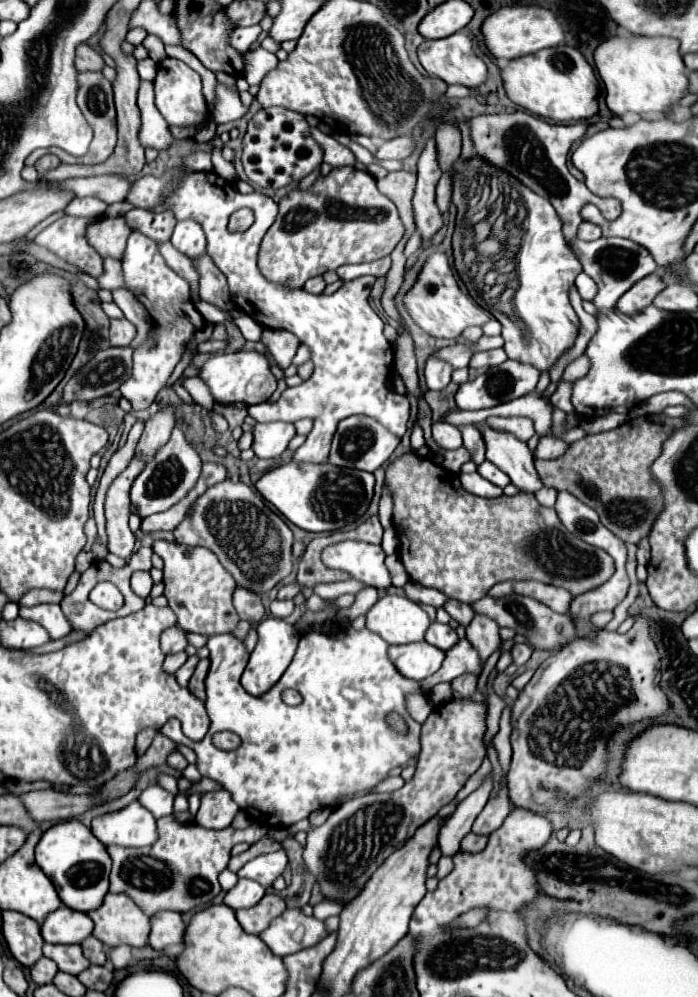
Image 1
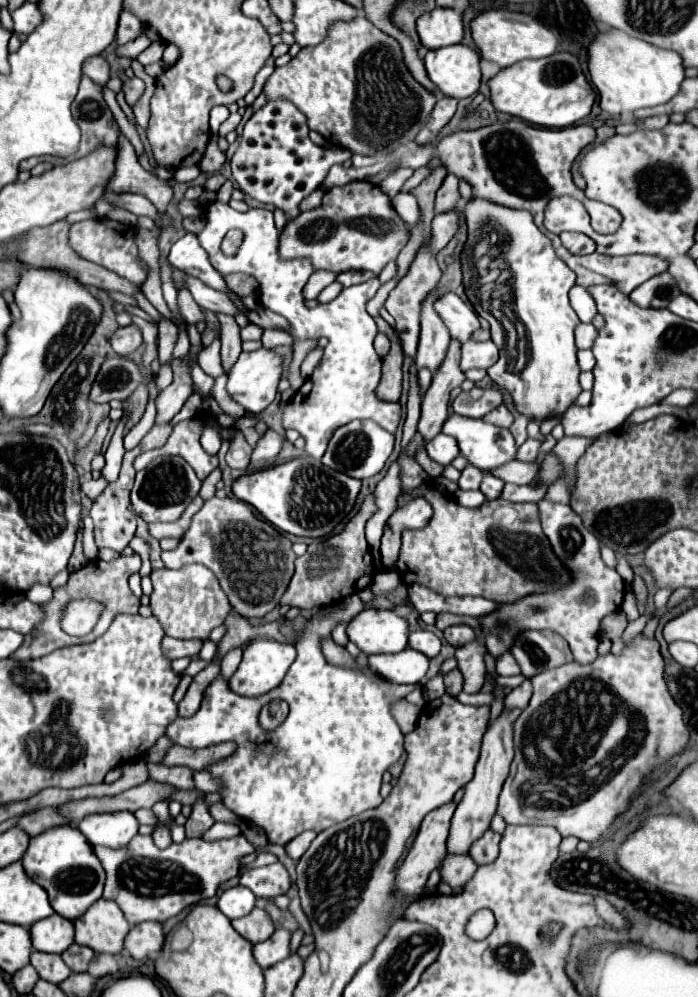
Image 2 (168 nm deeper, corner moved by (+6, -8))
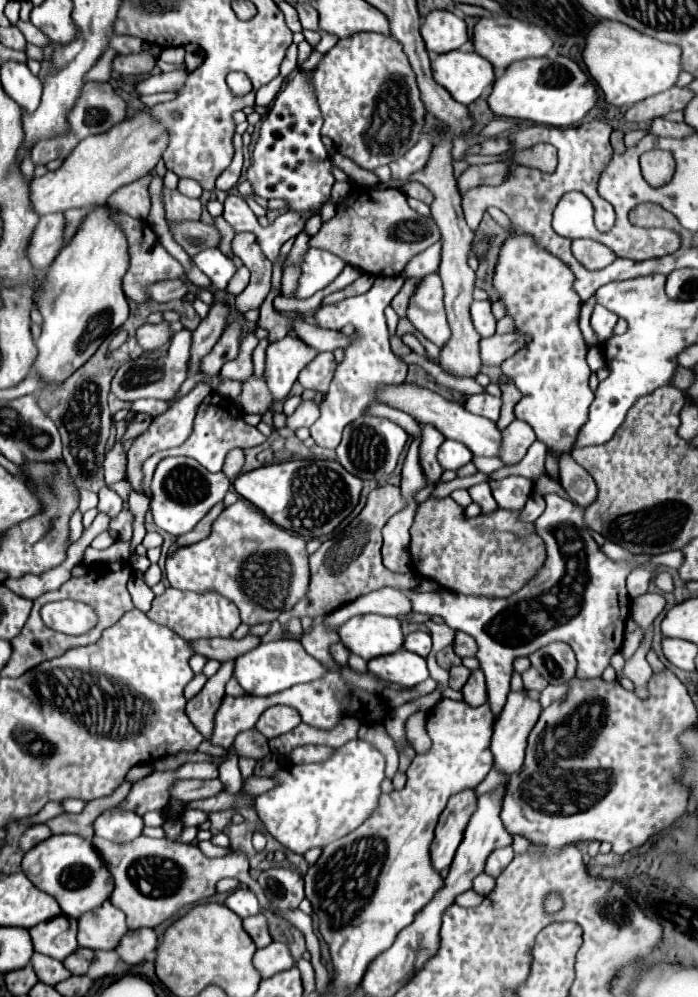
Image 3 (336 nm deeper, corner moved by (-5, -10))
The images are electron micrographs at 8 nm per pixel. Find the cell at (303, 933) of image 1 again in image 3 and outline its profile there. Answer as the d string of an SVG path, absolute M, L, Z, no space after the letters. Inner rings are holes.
M271 942L267 948L261 948L253 956L253 966L259 968L261 978L269 978L277 972L289 970L293 966L293 958L289 954L289 948L281 942Z

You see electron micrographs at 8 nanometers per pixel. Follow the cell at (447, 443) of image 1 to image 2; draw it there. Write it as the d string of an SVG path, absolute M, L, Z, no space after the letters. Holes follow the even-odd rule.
M438 434L438 436L434 436L428 444L426 444L426 452L428 452L428 456L434 460L434 462L438 462L438 464L442 464L442 466L448 466L460 452L458 452L458 442L452 438L452 436L448 436L448 434Z

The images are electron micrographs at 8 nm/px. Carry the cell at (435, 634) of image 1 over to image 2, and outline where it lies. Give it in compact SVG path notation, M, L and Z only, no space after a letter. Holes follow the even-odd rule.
M418 630L418 632L412 632L410 638L408 638L408 646L426 654L428 658L434 658L440 654L440 648L442 648L442 642L440 638L434 634L434 632L428 632L428 630Z

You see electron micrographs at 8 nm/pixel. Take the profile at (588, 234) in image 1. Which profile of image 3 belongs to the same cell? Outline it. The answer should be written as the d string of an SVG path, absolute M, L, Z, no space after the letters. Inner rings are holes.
M573 240L573 256L587 266L587 270L601 270L617 258L613 250L595 240Z

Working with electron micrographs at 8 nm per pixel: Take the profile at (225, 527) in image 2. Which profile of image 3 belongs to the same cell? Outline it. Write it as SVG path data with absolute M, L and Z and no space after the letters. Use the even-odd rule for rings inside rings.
M237 500L233 506L225 508L219 518L213 522L211 534L191 546L179 548L173 558L167 560L167 580L177 590L187 592L217 592L231 600L241 614L243 624L261 624L261 622L273 622L277 616L285 610L291 610L299 600L305 598L309 590L309 554L305 548L305 538L297 536L289 530L279 528L273 524L259 508L255 508L247 500Z

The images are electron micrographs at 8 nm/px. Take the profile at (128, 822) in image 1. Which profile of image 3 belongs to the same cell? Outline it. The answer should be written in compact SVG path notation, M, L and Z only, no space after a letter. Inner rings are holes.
M111 808L111 810L105 810L95 820L95 836L101 836L113 842L129 842L141 836L141 830L143 830L143 818L129 810Z

